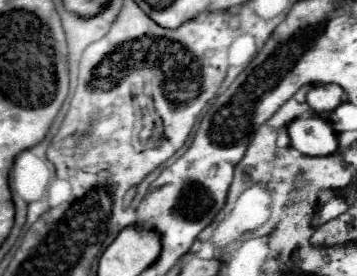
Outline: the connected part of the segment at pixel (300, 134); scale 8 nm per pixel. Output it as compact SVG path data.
M297 117L287 125L291 147L303 155L323 157L337 151L337 137L331 125L319 117Z

